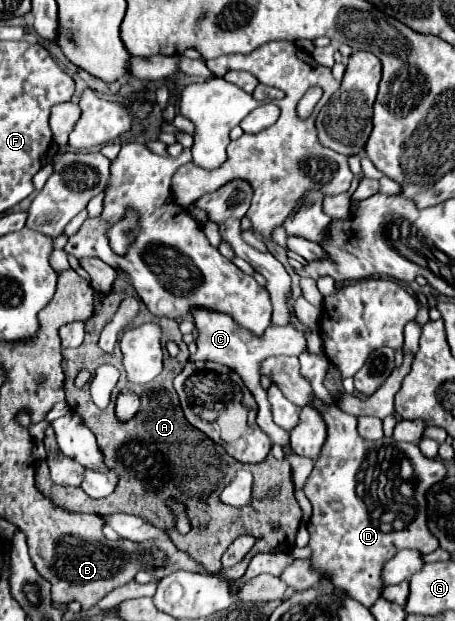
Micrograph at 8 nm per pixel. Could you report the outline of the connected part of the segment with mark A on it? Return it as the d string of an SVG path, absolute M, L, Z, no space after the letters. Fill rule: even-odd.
M120 271L120 275L118 275L118 279L116 279L112 289L114 291L104 297L102 311L92 315L86 321L86 339L84 339L84 343L78 349L64 349L64 353L62 353L64 355L64 365L66 365L66 401L68 401L70 409L84 421L84 425L96 435L98 447L104 453L104 461L114 473L116 473L116 467L120 467L118 465L120 457L122 457L122 467L126 467L124 465L126 463L126 455L124 453L136 453L136 489L134 489L134 485L126 483L124 477L120 475L120 483L118 483L116 491L110 497L106 497L106 499L92 499L86 493L82 493L80 487L52 485L48 489L50 501L56 507L62 507L62 509L72 511L72 513L110 515L110 513L124 511L124 513L138 515L144 521L150 521L150 523L154 523L158 527L168 529L172 533L174 543L182 551L188 551L192 557L196 557L210 573L224 571L224 575L230 577L230 579L236 579L238 575L242 575L242 567L246 565L246 561L242 561L230 573L230 567L222 569L220 559L222 559L224 551L232 545L232 541L236 537L244 535L244 533L250 533L250 535L254 535L258 539L254 549L250 551L250 555L256 555L256 553L262 553L262 551L274 551L280 545L286 545L286 549L292 549L294 547L292 539L294 539L294 535L298 531L300 519L302 519L302 509L300 509L296 497L294 497L294 483L292 483L292 473L290 473L288 461L286 459L278 461L274 455L268 455L258 465L242 465L232 455L228 455L222 445L216 445L212 439L208 439L196 427L188 425L188 421L186 421L186 417L184 417L184 413L180 409L178 395L176 395L176 391L172 387L172 379L182 369L182 363L190 357L188 347L182 343L183 336L175 320L157 318L146 314L147 321L150 318L151 322L160 325L163 346L169 340L176 343L180 342L180 359L170 359L164 348L166 365L164 365L164 373L158 377L158 381L150 381L148 385L130 385L130 389L134 389L138 395L142 395L142 411L134 419L130 419L130 425L118 421L110 407L106 411L98 409L94 405L88 389L76 389L74 387L74 377L76 377L76 373L80 369L96 371L100 365L110 363L110 365L116 365L118 370L124 371L124 367L122 367L123 356L119 346L116 346L112 355L104 353L98 347L98 335L104 329L104 325L114 317L114 313L118 311L118 305L120 305L120 301L124 297L132 296L136 299L139 299L139 297L130 283L130 279L122 271ZM158 453L160 453L160 457L156 459ZM238 465L246 467L254 475L252 503L244 505L240 509L224 505L220 501L220 491L230 483L230 479L234 477ZM208 483L214 483L214 485L208 485ZM270 487L280 487L280 497L268 497ZM170 501L176 501L176 503L184 505L184 509L186 509L186 513L190 517L190 525L192 525L192 531L188 535L180 535L178 533L174 513L168 507ZM272 523L278 523L280 527L272 527Z

